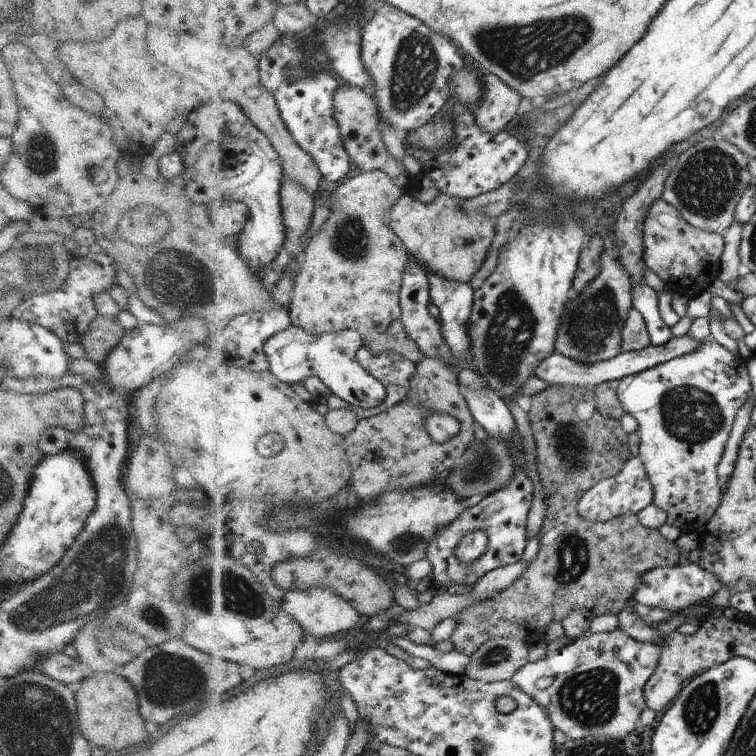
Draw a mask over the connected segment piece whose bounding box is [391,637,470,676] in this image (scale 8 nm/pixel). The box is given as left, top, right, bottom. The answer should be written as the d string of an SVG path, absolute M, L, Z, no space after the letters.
M393 638L391 642L403 648L410 655L429 660L432 666L447 672L448 674L466 675L466 668L470 664L470 655L462 654L454 650L442 652L436 645L419 645L411 638Z

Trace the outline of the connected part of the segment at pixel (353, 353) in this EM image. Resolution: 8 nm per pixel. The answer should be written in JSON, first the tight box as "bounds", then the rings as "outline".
{"bounds":[265,324,388,409],"outline":[[[293,324],[288,330],[273,336],[265,349],[272,364],[271,371],[286,384],[306,383],[311,377],[320,377],[339,397],[347,400],[349,406],[373,409],[386,402],[388,388],[360,362],[359,352],[363,346],[362,333],[354,329],[312,335]]]}

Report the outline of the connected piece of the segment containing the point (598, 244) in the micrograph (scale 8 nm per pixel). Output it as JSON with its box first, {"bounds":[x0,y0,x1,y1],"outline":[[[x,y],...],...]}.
{"bounds":[575,236,604,294],"outline":[[[592,236],[588,246],[584,246],[580,253],[579,272],[575,278],[575,292],[580,294],[584,288],[592,284],[592,280],[600,274],[602,270],[602,254],[604,254],[604,239],[600,236]]]}

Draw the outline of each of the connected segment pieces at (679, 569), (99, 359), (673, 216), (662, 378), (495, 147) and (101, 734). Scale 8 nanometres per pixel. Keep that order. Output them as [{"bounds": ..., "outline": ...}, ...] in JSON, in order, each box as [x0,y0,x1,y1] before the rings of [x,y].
[{"bounds":[632,563,722,613],"outline":[[[696,563],[656,567],[642,574],[640,584],[634,591],[632,601],[649,607],[662,608],[662,610],[668,610],[668,612],[688,613],[696,604],[710,601],[722,587],[716,574],[704,570],[703,567],[698,566]]]},{"bounds":[79,316,127,365],"outline":[[[98,316],[93,320],[79,343],[85,351],[85,358],[97,365],[102,364],[112,348],[120,342],[127,330],[119,322],[110,322],[109,319]]]},{"bounds":[643,199,724,297],"outline":[[[658,199],[648,210],[643,230],[646,267],[665,282],[668,292],[691,297],[708,290],[718,278],[724,252],[723,234],[690,226],[675,206]]]},{"bounds":[617,337,751,530],"outline":[[[711,337],[704,339],[690,354],[619,380],[617,394],[620,404],[638,422],[639,457],[653,486],[653,503],[666,512],[669,526],[682,530],[682,526],[690,522],[704,524],[718,512],[722,504],[719,464],[726,452],[726,440],[734,429],[734,418],[743,408],[746,398],[751,396],[750,382],[746,359],[732,354]]]},{"bounds":[405,102,528,200],"outline":[[[460,102],[448,103],[445,111],[454,116],[454,126],[456,126],[456,138],[448,148],[440,152],[428,152],[416,146],[412,148],[407,141],[405,142],[408,154],[422,162],[423,170],[436,179],[436,184],[442,193],[460,200],[474,198],[480,196],[480,192],[499,189],[520,172],[520,168],[528,158],[528,150],[520,140],[508,134],[508,129],[498,134],[484,132],[480,126],[476,126],[475,115],[469,107]]]},{"bounds":[75,672,148,752],"outline":[[[93,672],[84,678],[81,688],[75,692],[80,732],[95,747],[114,752],[136,746],[148,738],[144,720],[140,714],[138,694],[134,686],[119,672]]]}]

